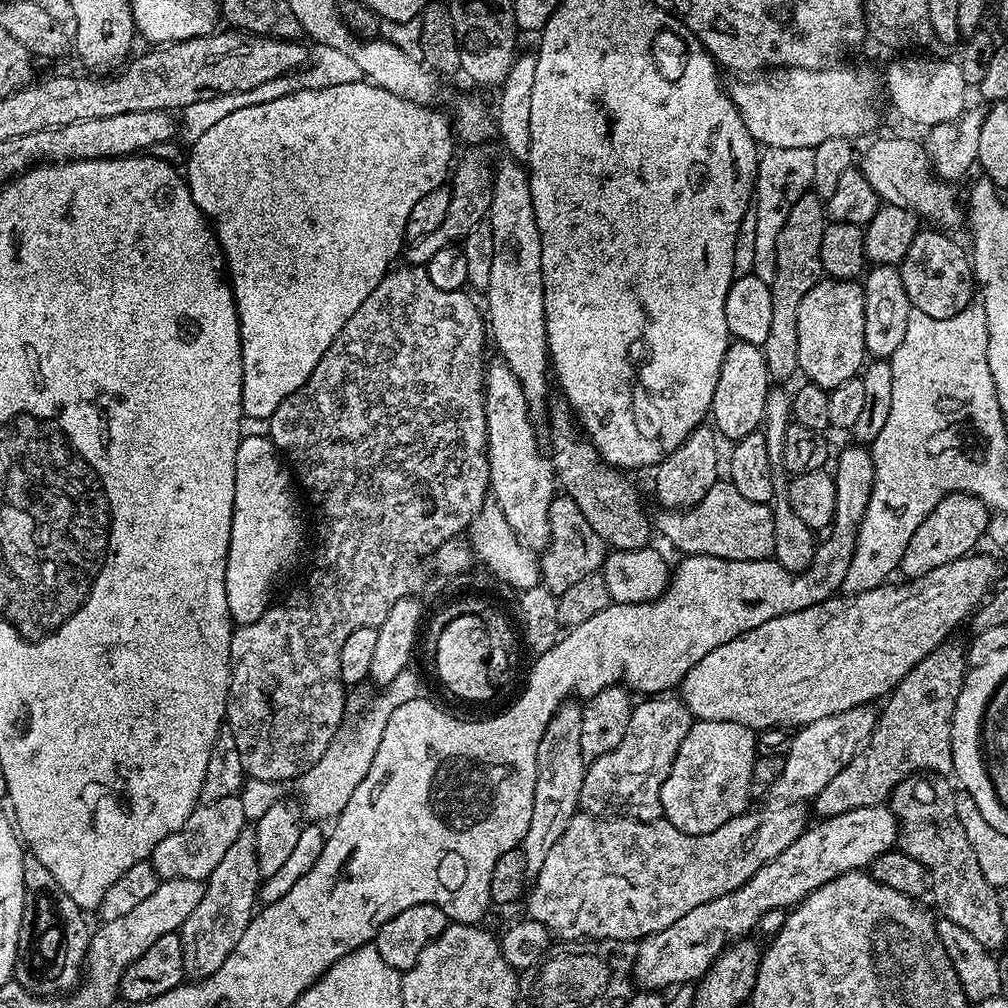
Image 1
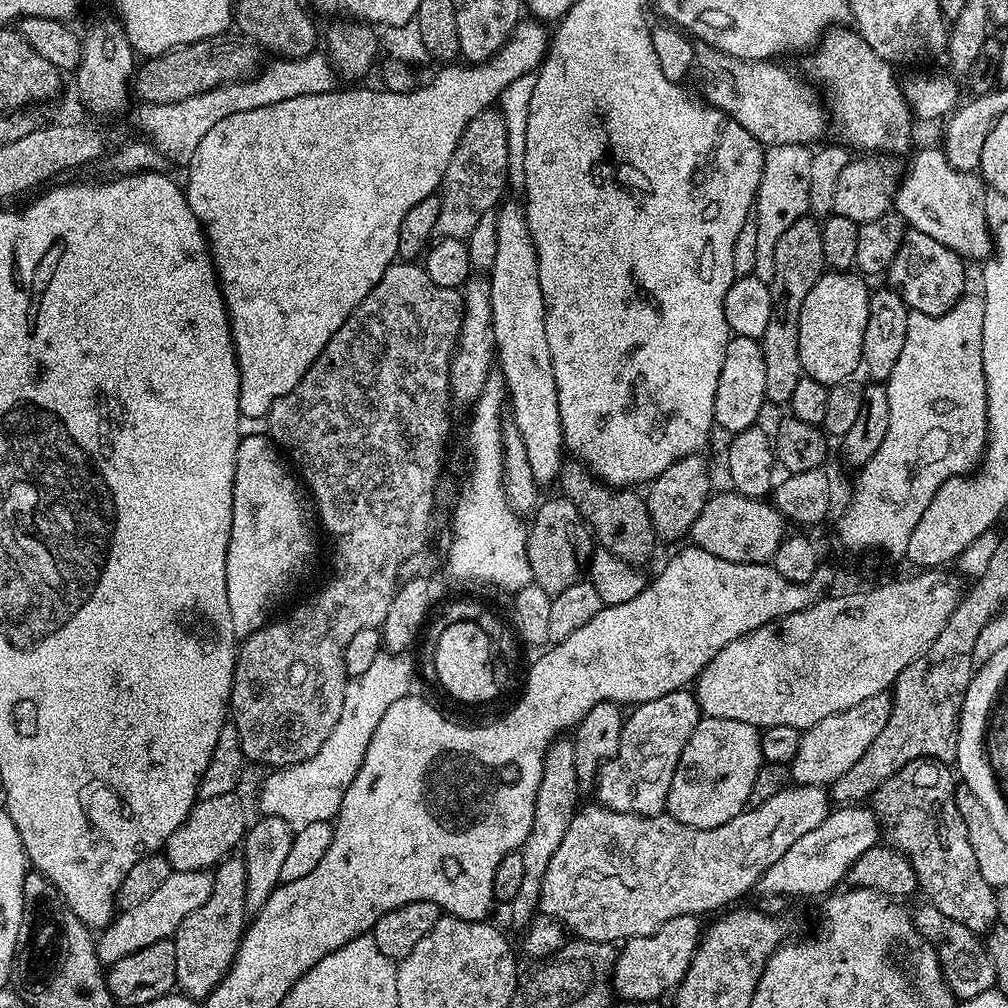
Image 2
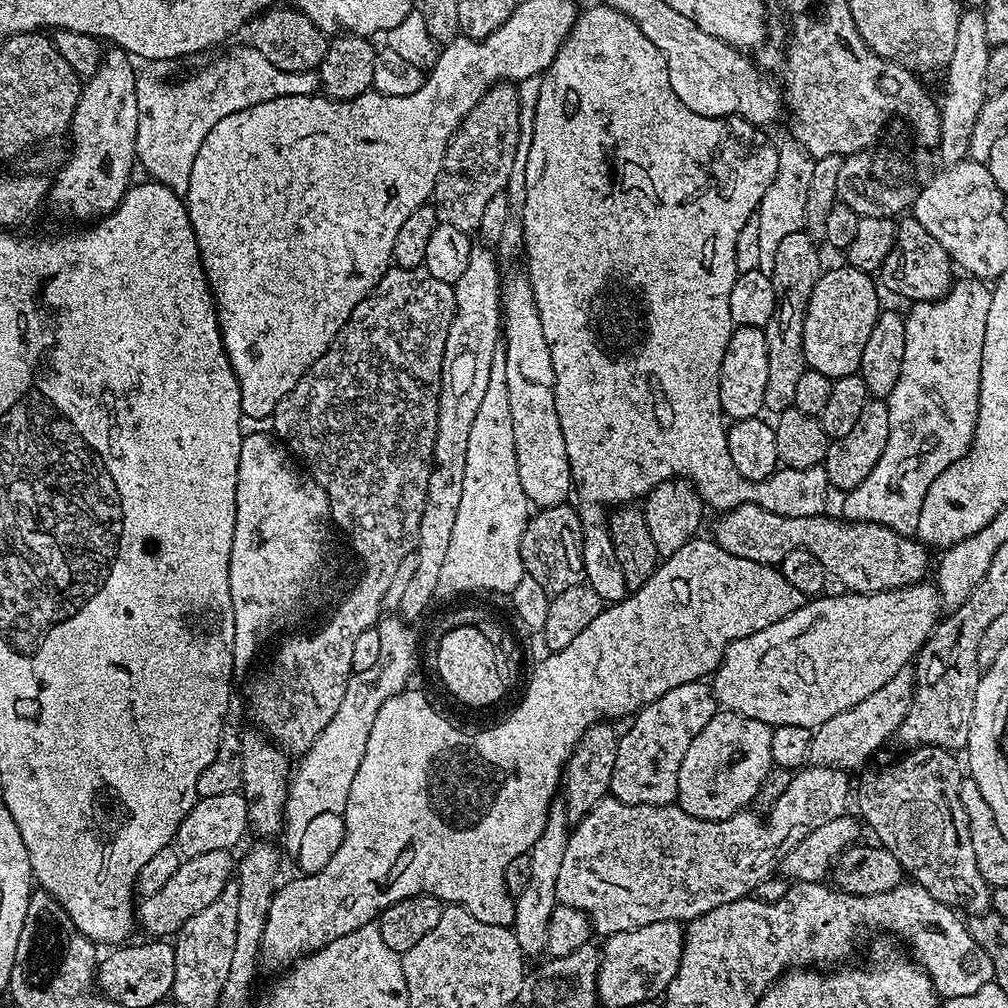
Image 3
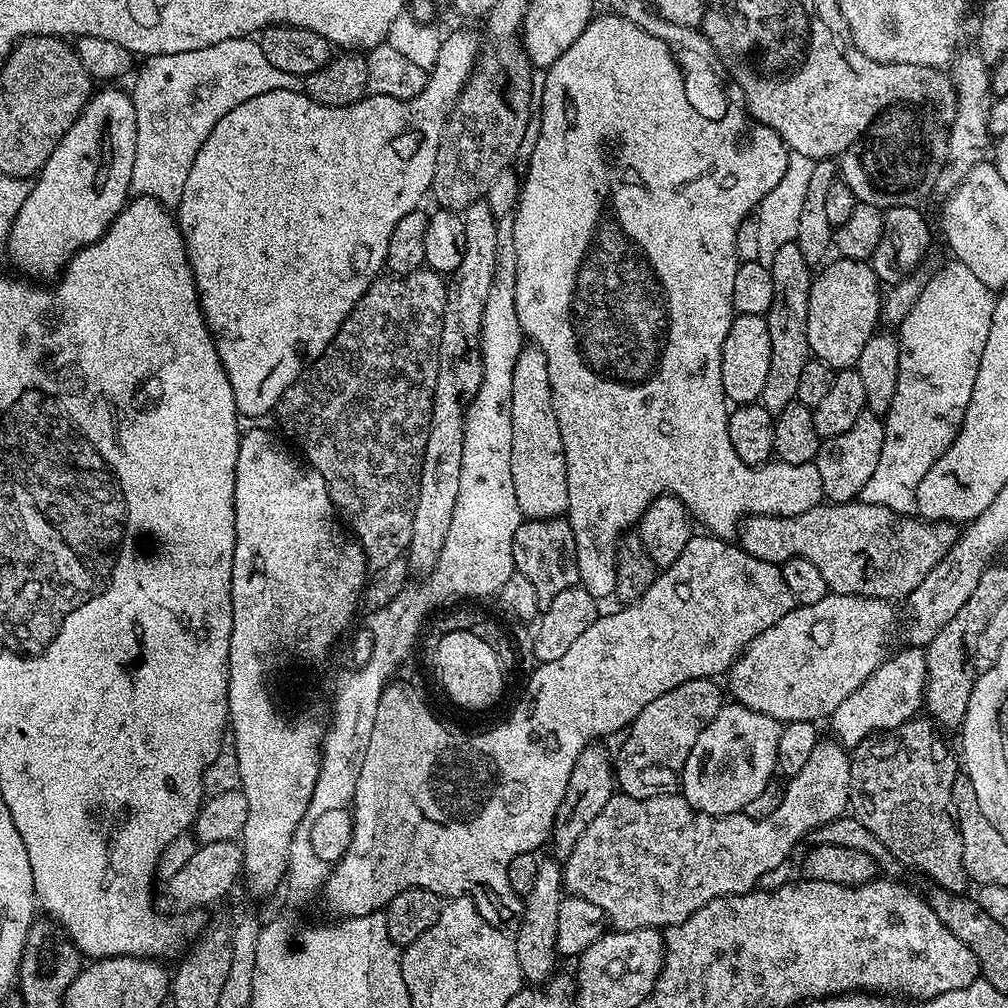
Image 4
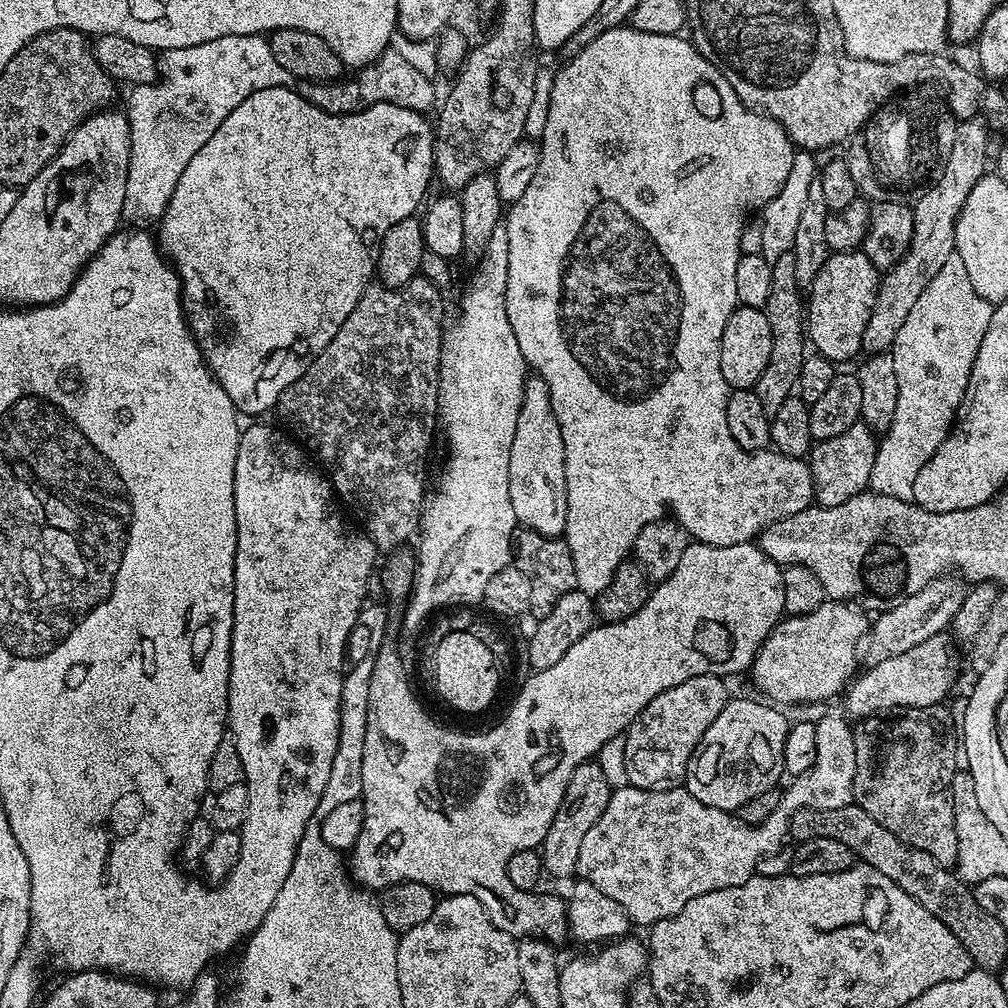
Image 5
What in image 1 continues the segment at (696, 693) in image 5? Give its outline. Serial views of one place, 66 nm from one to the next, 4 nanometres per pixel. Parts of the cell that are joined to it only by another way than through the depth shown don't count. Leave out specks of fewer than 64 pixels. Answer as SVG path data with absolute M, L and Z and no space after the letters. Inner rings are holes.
M660 694L655 698L644 698L635 705L630 718L630 727L610 754L591 761L587 765L580 807L589 816L605 818L627 818L630 820L659 820L660 791L662 782L670 774L670 766L682 746L682 738L692 728L692 711L684 705L683 699L672 694Z

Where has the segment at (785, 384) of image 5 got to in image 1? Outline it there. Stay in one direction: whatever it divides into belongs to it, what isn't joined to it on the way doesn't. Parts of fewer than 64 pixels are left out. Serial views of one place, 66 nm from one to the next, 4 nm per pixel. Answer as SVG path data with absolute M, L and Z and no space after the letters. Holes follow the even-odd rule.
M806 194L794 202L794 210L786 217L786 226L778 234L776 251L776 273L772 285L774 311L770 321L770 334L762 345L769 377L776 382L788 382L792 375L797 375L798 362L798 306L802 298L814 290L822 278L823 264L819 257L823 230L826 225L826 204L816 194Z

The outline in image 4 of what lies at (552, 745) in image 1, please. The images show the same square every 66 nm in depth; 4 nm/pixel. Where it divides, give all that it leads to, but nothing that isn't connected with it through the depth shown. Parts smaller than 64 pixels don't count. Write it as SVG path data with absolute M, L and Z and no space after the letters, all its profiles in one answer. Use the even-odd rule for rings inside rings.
M555 858L540 860L538 874L534 877L534 890L523 897L524 912L520 915L520 923L514 929L518 966L525 981L532 986L540 986L552 979L557 971L556 960L556 919L558 906L562 899L562 864Z

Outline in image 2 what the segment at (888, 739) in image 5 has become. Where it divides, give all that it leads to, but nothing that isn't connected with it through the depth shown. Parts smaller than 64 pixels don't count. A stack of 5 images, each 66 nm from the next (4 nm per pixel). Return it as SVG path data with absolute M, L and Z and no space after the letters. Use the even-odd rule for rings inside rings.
M927 758L915 760L902 766L902 770L898 770L898 774L894 774L889 780L882 782L879 790L870 797L870 807L880 821L887 843L897 848L908 859L910 866L914 866L919 891L928 895L927 903L946 914L946 918L954 918L954 922L966 926L972 932L987 934L998 924L996 893L988 885L986 878L982 878L982 870L978 870L974 849L970 846L970 838L966 834L966 822L962 822L962 814L958 814L957 787L957 777L947 763Z

